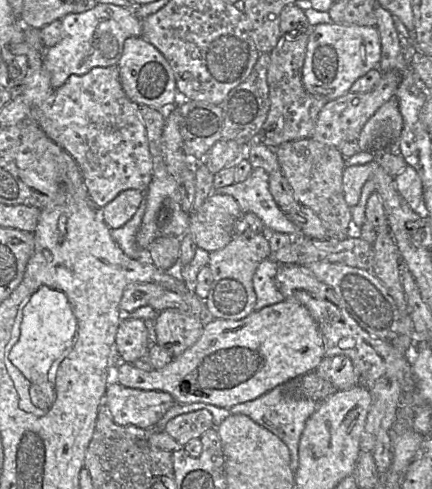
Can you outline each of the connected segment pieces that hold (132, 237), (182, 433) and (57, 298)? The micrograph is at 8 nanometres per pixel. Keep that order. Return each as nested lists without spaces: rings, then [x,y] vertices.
[[[144,199],[139,205],[135,215],[125,223],[121,228],[110,229],[113,240],[121,248],[121,250],[129,257],[139,262],[152,261],[148,249],[138,247],[136,243],[136,235],[141,226],[141,222],[146,209],[146,200]]]
[[[201,409],[172,418],[166,424],[164,432],[183,448],[192,439],[200,439],[210,428],[213,428],[212,414],[208,410]]]
[[[41,286],[31,295],[22,310],[20,337],[9,353],[10,362],[30,382],[33,405],[45,413],[53,405],[55,390],[48,379],[52,363],[69,347],[76,330],[76,319],[67,296],[60,290]]]

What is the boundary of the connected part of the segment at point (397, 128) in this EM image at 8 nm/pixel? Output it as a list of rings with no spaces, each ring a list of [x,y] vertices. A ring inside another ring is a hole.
[[[394,96],[384,103],[363,127],[359,138],[354,142],[345,142],[339,150],[345,158],[360,151],[378,151],[393,149],[403,128],[403,118],[399,111],[398,100]]]

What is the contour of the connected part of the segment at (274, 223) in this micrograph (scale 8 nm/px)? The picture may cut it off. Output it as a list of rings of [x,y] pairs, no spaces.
[[[262,168],[253,169],[248,178],[243,182],[234,183],[219,189],[213,188],[212,193],[232,196],[237,201],[242,214],[254,213],[262,220],[267,232],[285,233],[293,238],[300,235],[298,228],[287,218],[271,195],[269,190],[269,173]]]

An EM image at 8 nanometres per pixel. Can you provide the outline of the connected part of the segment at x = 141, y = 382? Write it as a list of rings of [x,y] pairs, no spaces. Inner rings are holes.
[[[284,300],[264,307],[241,320],[212,319],[203,327],[199,340],[162,369],[146,372],[129,363],[109,367],[108,384],[117,382],[128,388],[166,392],[176,404],[203,402],[220,408],[231,408],[252,401],[280,384],[315,371],[325,357],[323,339],[316,321],[305,306],[295,301]]]

